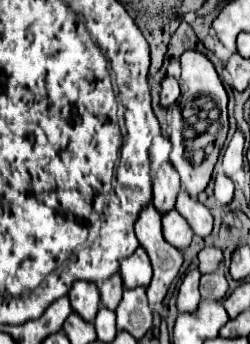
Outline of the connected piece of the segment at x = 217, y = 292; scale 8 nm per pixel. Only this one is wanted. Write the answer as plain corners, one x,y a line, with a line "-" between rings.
214,272
214,274
204,274
200,278
200,294
206,300
222,300
228,292
228,282
222,274

